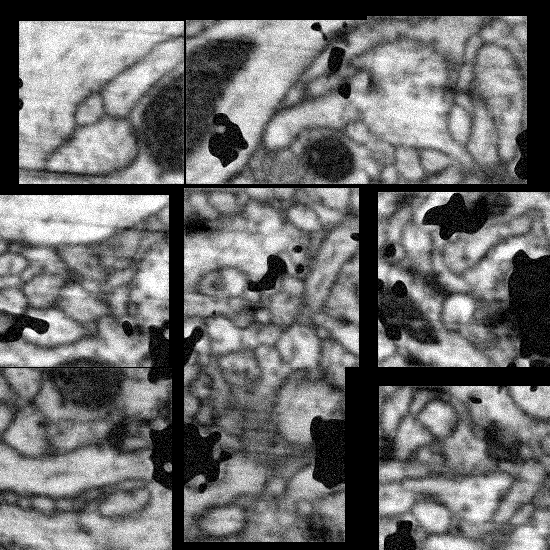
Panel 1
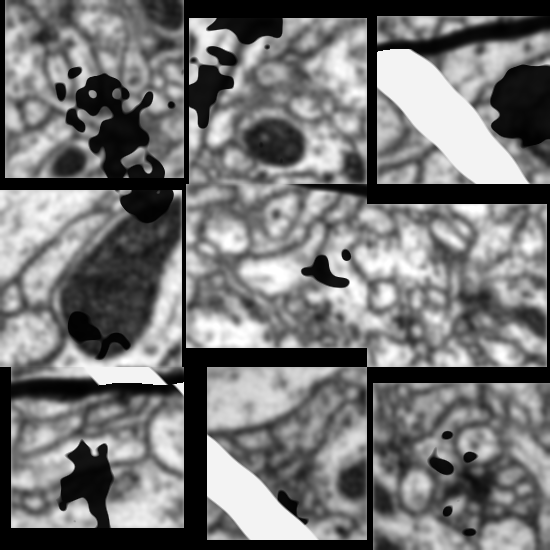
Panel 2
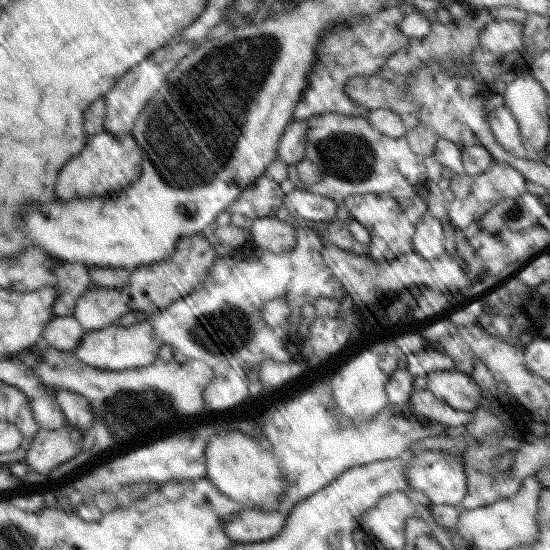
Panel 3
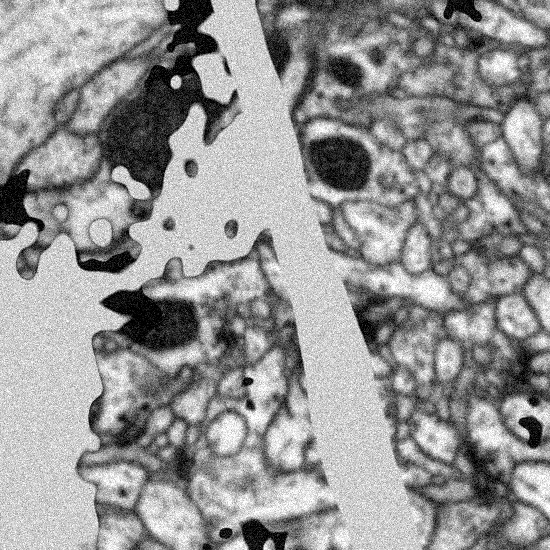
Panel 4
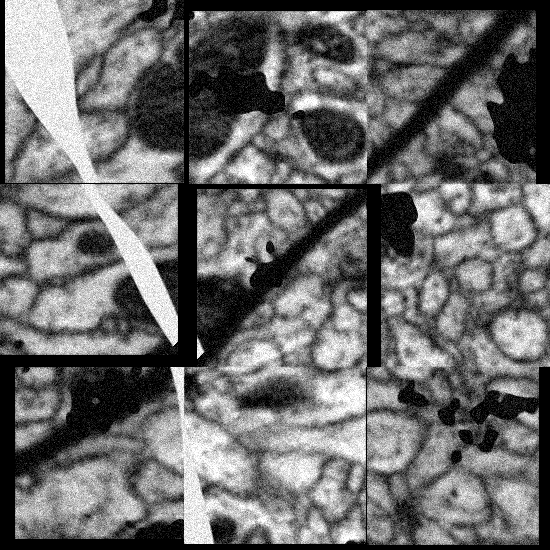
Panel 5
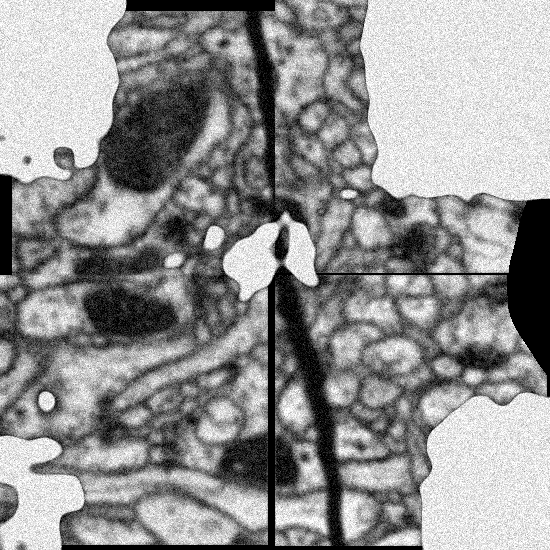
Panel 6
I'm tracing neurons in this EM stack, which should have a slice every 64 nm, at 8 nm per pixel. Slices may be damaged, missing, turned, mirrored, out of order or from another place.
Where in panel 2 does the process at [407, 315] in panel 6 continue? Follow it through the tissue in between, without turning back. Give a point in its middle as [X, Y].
[480, 445]

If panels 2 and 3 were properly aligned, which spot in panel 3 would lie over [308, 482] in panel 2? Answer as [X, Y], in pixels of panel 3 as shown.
[169, 327]

